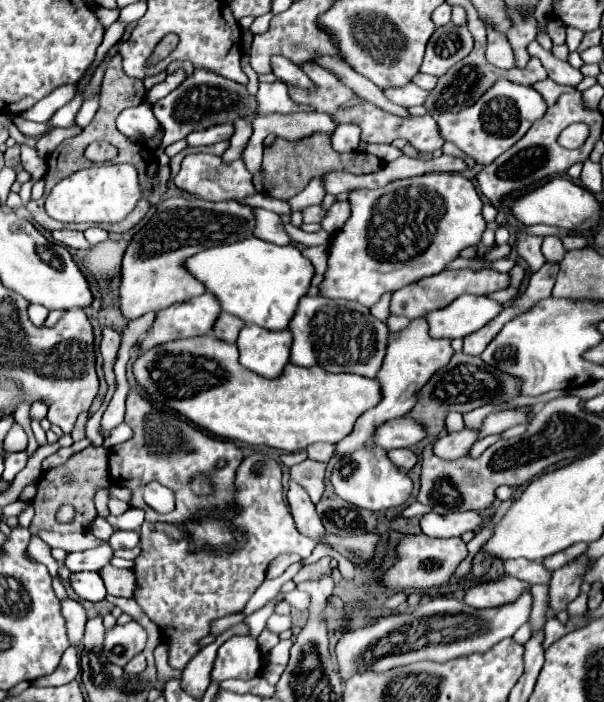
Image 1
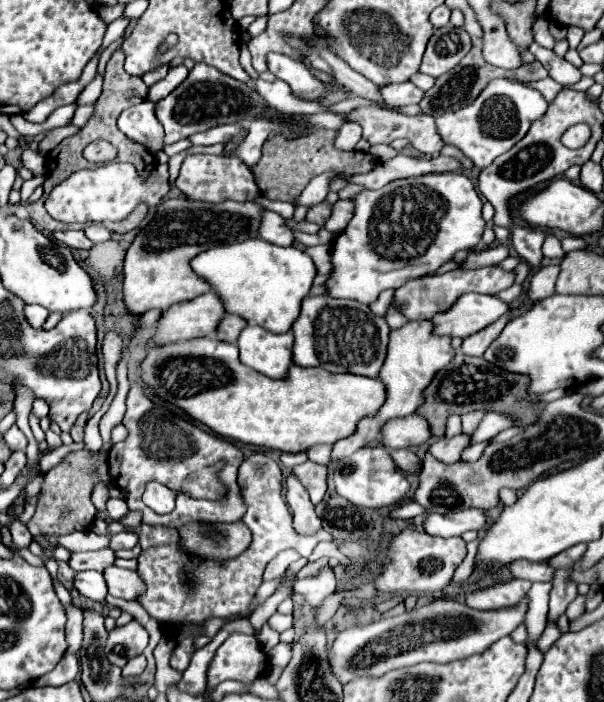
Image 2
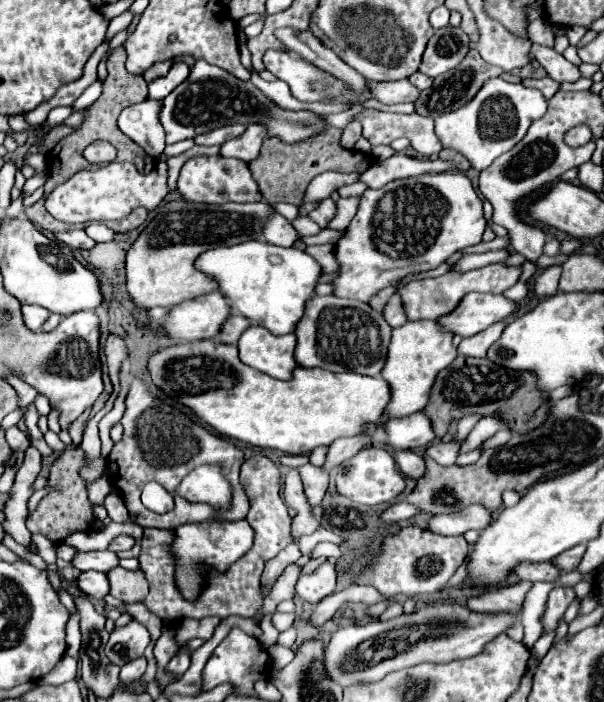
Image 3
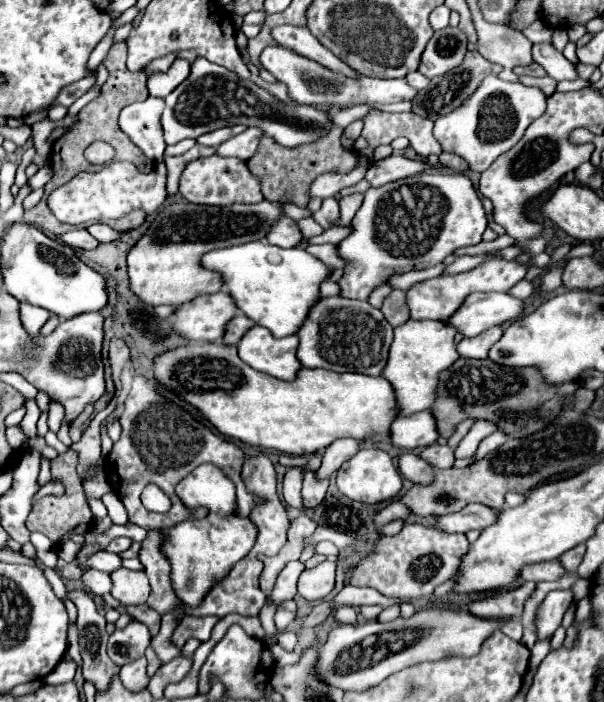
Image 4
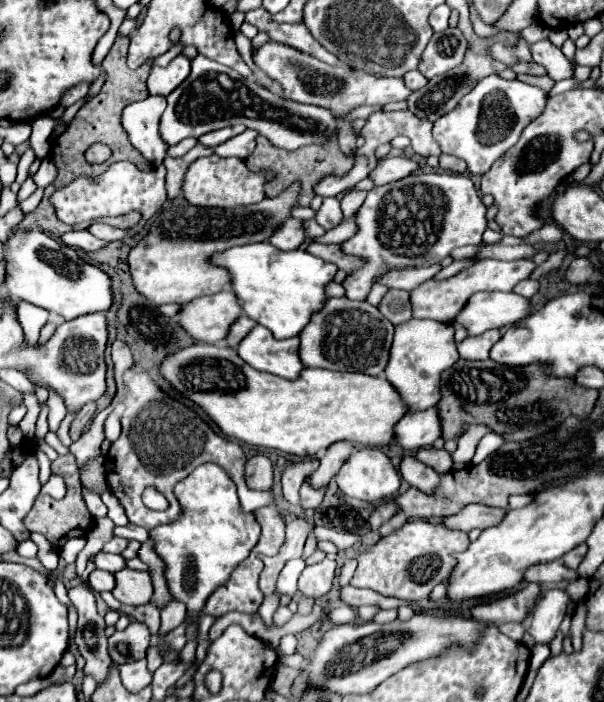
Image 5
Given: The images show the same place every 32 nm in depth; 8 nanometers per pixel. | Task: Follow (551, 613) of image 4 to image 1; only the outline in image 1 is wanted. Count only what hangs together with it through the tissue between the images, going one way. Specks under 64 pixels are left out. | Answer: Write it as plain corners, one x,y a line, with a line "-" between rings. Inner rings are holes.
580,556
580,560
574,560
572,564
558,568
552,572
550,580
550,608
554,614
566,610
566,606
580,594
580,574
584,574
588,568
586,556

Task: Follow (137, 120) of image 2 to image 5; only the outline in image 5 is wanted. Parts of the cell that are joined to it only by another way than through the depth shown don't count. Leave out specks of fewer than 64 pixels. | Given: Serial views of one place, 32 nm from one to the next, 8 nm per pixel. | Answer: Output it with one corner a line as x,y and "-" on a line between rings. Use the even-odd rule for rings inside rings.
148,96
146,100
126,106
122,114
122,126
128,132
130,142
154,166
164,162
168,150
168,144
162,140
158,130
164,108
166,96

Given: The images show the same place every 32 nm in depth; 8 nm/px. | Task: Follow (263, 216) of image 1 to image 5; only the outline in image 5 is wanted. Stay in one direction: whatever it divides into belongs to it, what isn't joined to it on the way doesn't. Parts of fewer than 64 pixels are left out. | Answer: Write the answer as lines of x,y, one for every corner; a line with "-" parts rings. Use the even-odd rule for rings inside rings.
290,218
286,220
270,238
270,242
280,248
280,250
296,250
306,242
306,232
304,232
304,224
302,220

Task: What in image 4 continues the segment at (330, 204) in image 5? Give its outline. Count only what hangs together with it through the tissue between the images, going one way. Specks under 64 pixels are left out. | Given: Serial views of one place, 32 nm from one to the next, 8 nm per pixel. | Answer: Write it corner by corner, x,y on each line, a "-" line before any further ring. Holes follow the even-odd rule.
326,198
322,202
322,208
318,212
312,214
312,218
326,230
326,228
332,228
336,224
336,220
340,218
340,206
338,206
338,200
336,198

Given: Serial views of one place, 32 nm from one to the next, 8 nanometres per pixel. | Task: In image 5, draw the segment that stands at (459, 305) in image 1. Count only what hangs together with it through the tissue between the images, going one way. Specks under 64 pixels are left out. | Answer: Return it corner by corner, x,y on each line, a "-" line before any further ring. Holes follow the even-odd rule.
478,292
474,294
456,322
464,324
470,336
492,328
504,328
526,320
530,314
530,300
514,292

